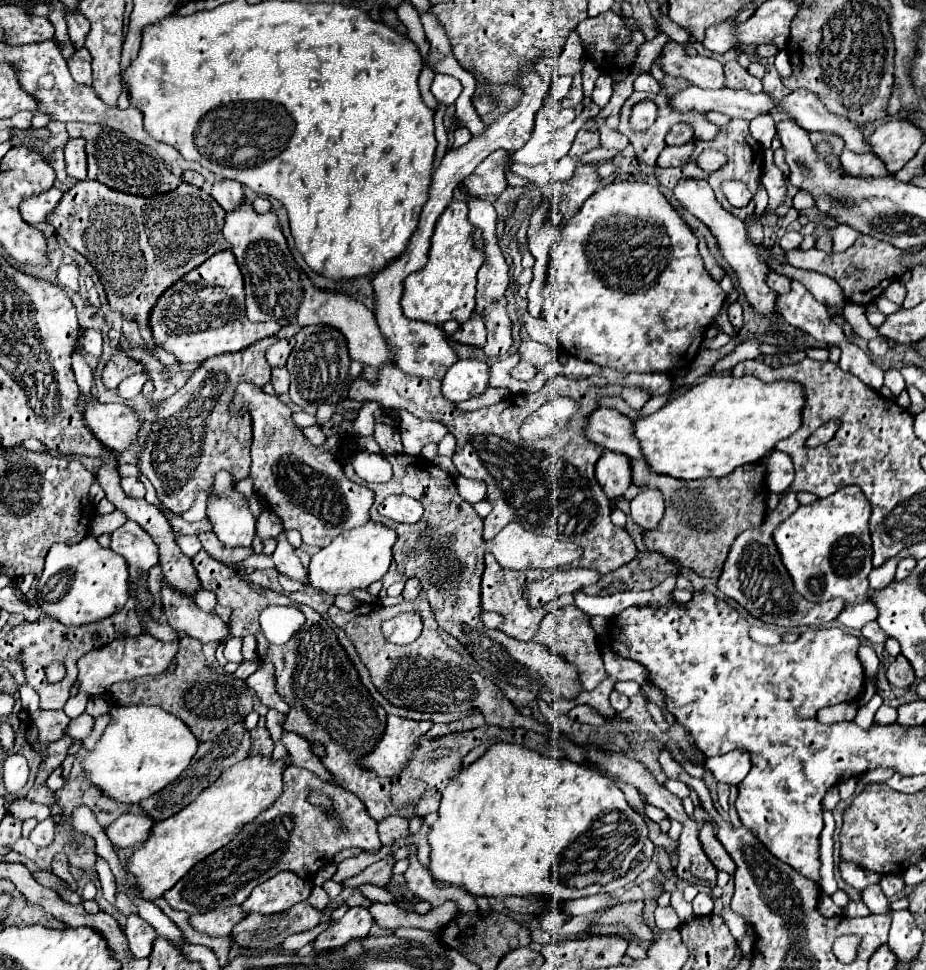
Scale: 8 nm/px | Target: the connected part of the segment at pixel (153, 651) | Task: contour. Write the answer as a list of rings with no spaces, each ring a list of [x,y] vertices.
[[[142,633],[132,639],[116,639],[112,645],[90,651],[78,661],[80,691],[86,691],[88,695],[96,697],[96,695],[104,695],[108,687],[116,681],[130,681],[142,675],[160,675],[174,661],[176,653],[178,653],[178,641],[164,643],[148,633]]]

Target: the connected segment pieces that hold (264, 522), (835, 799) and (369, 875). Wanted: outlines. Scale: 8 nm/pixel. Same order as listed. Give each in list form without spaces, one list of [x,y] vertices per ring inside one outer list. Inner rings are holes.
[[[266,509],[266,511],[260,513],[258,523],[256,523],[256,535],[258,535],[260,541],[274,539],[282,529],[284,529],[284,527],[282,527],[282,523],[280,523],[280,517],[278,517],[274,511]]]
[[[836,786],[831,787],[827,791],[822,801],[822,808],[823,810],[826,810],[826,811],[833,810],[837,806],[839,801],[840,801],[840,796],[839,796],[838,787]]]
[[[388,853],[388,855],[382,857],[378,863],[370,865],[370,867],[366,867],[364,871],[358,873],[358,875],[346,879],[343,885],[356,888],[362,885],[362,883],[372,883],[372,885],[383,887],[390,881],[390,877],[392,877],[392,865],[394,865],[394,863],[396,863],[394,855]]]

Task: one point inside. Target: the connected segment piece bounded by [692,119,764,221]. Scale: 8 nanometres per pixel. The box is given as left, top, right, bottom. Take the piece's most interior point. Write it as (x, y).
(735, 140)

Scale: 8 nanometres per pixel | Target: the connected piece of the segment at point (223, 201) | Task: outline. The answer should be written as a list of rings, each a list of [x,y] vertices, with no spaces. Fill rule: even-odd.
[[[224,179],[224,181],[216,181],[210,195],[218,201],[218,205],[220,205],[226,213],[238,209],[238,207],[246,201],[242,185],[236,183],[236,181],[226,181],[226,179]]]

